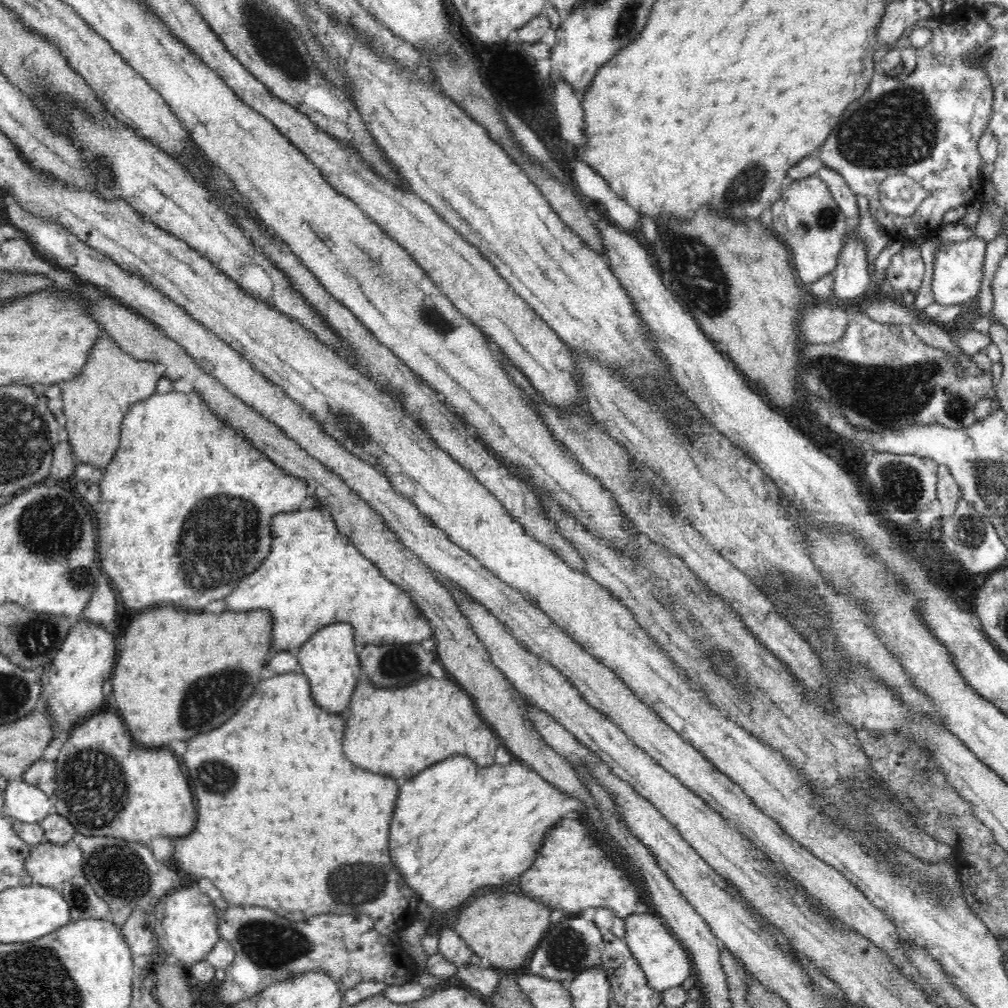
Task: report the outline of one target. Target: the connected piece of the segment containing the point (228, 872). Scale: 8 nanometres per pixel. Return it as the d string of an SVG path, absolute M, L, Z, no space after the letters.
M300 666L296 671L284 673L276 678L268 678L258 686L258 694L246 702L244 710L230 718L224 726L218 730L212 730L208 734L198 734L188 741L188 750L184 754L184 764L190 774L190 786L198 800L198 824L186 838L178 838L174 842L172 858L178 862L186 878L199 880L210 878L214 882L215 891L221 893L229 905L236 906L262 906L274 910L278 916L288 918L292 922L310 920L318 914L365 914L375 921L375 927L380 933L394 937L402 928L408 927L416 918L420 895L404 882L402 872L394 864L390 856L390 822L396 810L398 800L398 782L394 778L374 774L368 770L362 770L354 766L350 760L342 754L342 738L346 730L348 718L340 713L328 711L322 705L318 706L312 698L312 687L306 673Z

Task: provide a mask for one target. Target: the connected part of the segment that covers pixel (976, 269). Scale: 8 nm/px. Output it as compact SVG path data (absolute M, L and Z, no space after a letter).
M977 236L962 242L941 241L933 265L932 291L934 302L944 306L954 306L970 303L976 299L982 289L986 248L988 248L988 242Z

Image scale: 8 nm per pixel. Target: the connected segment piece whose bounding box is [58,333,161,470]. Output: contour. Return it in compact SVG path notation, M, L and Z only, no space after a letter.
M106 333L102 334L82 374L78 374L74 380L58 384L63 398L63 414L67 418L65 428L81 462L103 470L112 462L120 446L122 422L128 410L136 402L156 393L160 378L154 361L134 358L114 339Z

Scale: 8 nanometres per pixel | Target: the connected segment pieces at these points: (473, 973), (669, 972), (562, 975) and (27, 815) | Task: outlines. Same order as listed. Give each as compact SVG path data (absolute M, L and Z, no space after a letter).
M469 961L458 967L457 976L471 989L478 991L478 994L490 996L496 992L502 973L498 967L486 964L474 966Z
M653 910L628 916L624 939L630 945L630 951L636 955L640 962L650 987L655 990L664 992L675 988L686 982L693 974L697 974L695 963L690 957L690 953L686 951L686 947L682 945L682 941L674 935L662 917Z
M579 915L568 916L567 919L551 925L534 949L530 960L530 974L544 978L568 982L574 980L584 968L594 968L601 965L602 950L605 947L601 929L596 922L582 918Z
M16 778L7 783L5 805L1 812L18 821L39 823L54 812L54 805L44 791Z

